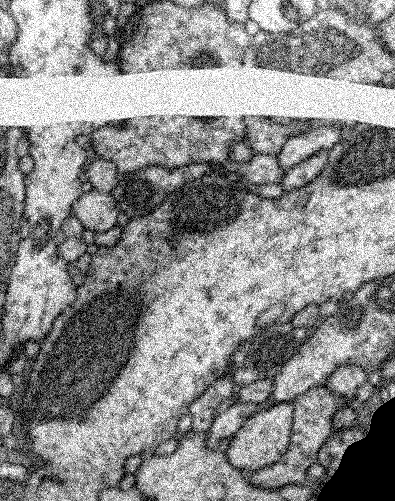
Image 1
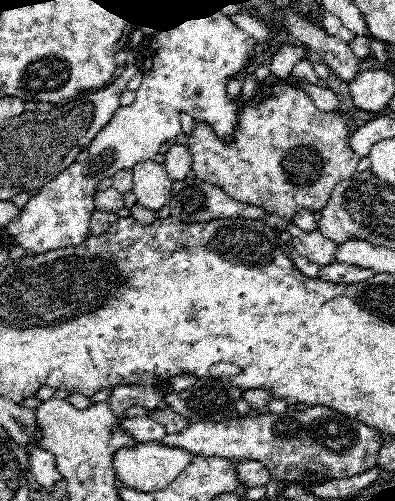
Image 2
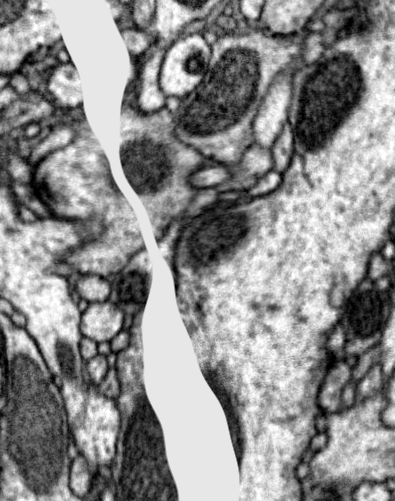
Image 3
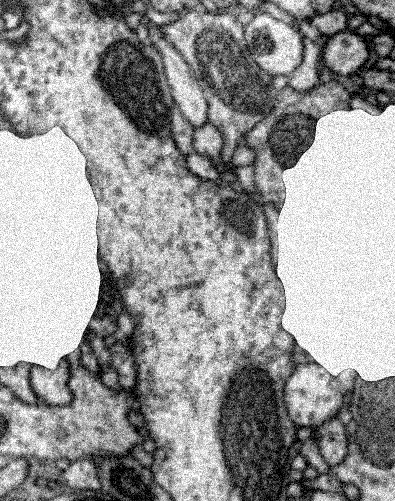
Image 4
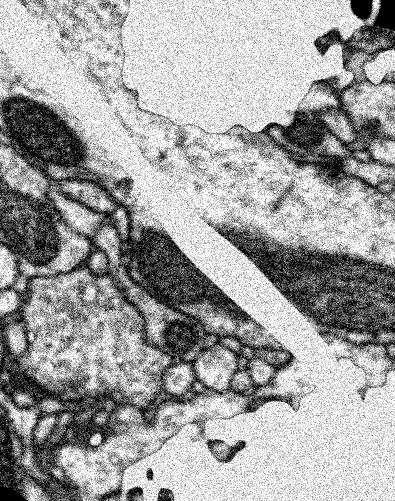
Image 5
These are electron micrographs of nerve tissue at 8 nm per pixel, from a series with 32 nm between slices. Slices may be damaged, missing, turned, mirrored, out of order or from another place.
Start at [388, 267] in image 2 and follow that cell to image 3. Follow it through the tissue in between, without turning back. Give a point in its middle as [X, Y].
[267, 127]

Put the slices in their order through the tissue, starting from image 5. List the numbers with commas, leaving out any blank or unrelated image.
5, 1, 2, 3, 4

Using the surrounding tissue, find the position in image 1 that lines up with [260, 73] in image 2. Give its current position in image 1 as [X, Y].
[116, 16]

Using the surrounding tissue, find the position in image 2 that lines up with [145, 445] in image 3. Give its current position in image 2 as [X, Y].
[60, 283]

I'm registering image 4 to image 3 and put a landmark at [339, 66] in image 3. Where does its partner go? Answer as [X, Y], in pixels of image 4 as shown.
[122, 47]

